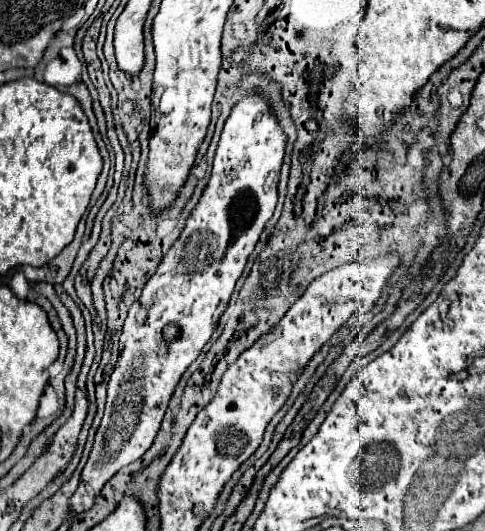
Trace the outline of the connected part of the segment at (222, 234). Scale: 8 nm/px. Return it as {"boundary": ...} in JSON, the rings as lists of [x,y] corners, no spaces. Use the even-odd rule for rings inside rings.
{"boundary":[[[252,90],[234,104],[216,148],[210,180],[196,208],[190,212],[180,238],[162,258],[156,274],[146,282],[142,296],[130,306],[128,318],[120,334],[120,358],[114,368],[114,374],[108,380],[108,402],[106,402],[104,418],[96,432],[90,458],[82,470],[82,482],[74,492],[74,496],[70,498],[72,504],[70,510],[74,514],[82,514],[90,510],[94,498],[100,494],[104,484],[122,466],[128,466],[130,462],[138,460],[152,446],[178,380],[182,378],[186,368],[198,358],[204,344],[214,334],[218,320],[230,302],[234,286],[242,276],[248,256],[252,254],[266,222],[274,214],[276,200],[278,200],[278,180],[280,180],[280,170],[286,154],[288,136],[284,134],[274,112],[270,112],[268,102],[270,100],[266,94]],[[166,324],[176,324],[180,328],[178,336],[172,342],[164,340],[162,336],[162,328]]]}

